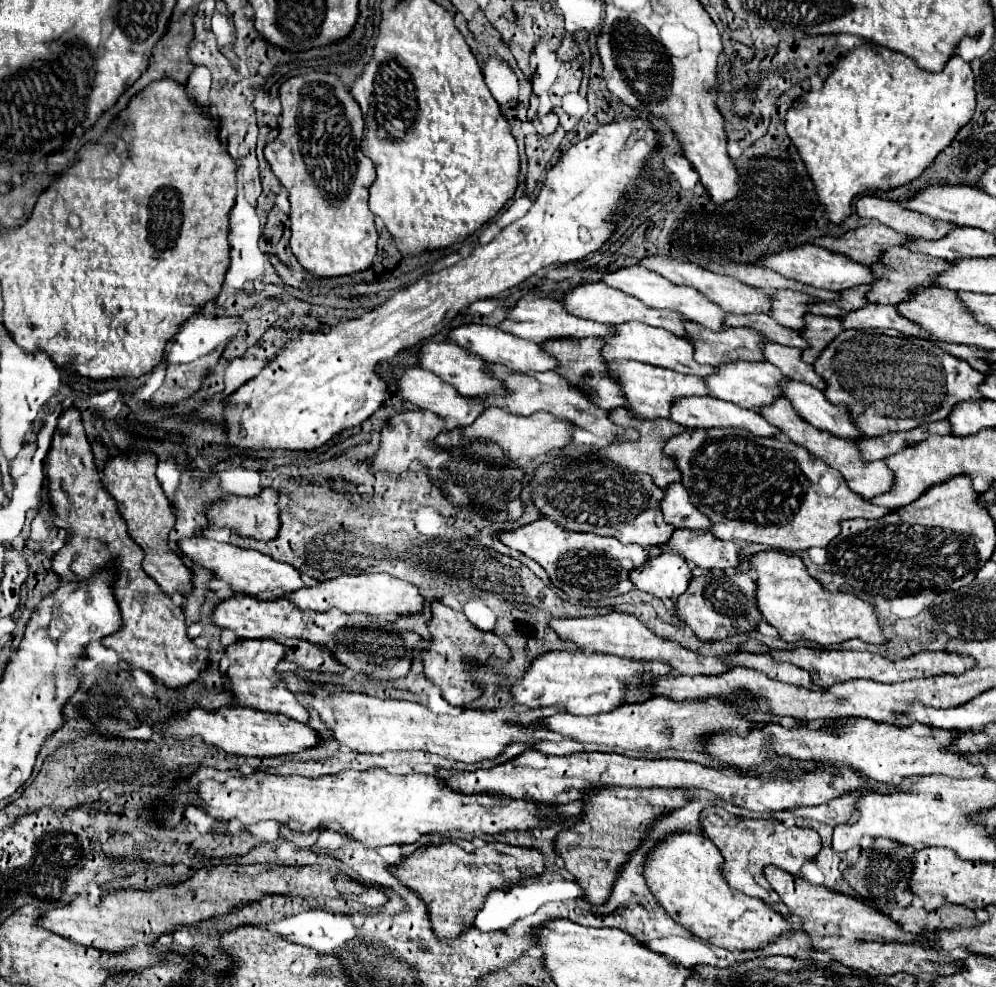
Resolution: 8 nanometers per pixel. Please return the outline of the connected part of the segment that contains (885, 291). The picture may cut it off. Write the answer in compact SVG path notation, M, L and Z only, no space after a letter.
M892 247L892 251L884 251L884 259L880 263L872 263L870 271L878 275L876 283L872 283L872 289L868 293L868 303L882 303L882 305L898 305L900 301L906 301L910 291L916 285L930 285L930 279L942 273L948 267L948 261L936 259L924 253L914 253L904 247Z

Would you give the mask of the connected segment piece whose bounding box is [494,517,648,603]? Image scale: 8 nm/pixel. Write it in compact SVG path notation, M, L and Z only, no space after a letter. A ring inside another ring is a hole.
M548 517L534 523L526 523L512 531L496 531L500 539L510 549L518 549L524 555L538 561L550 575L552 583L562 589L568 597L580 599L586 603L600 603L616 595L624 595L632 589L628 573L648 561L648 551L636 545L624 545L612 537L600 537L594 533L572 533L564 531Z

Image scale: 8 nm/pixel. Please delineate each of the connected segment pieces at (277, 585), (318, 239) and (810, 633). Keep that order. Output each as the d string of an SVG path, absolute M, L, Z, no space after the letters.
M186 537L186 539L178 541L178 547L196 565L212 571L212 575L216 579L228 583L234 593L246 593L246 595L252 595L258 599L274 601L274 599L280 599L280 595L286 595L290 591L304 587L300 573L292 565L278 563L260 551L252 551L252 549L246 551L246 549L234 547L230 543L218 543L218 541L212 541L206 537Z
M310 71L290 77L280 87L282 115L280 133L264 147L264 157L270 163L274 175L290 193L290 247L300 265L318 277L336 277L364 271L372 265L376 255L378 233L374 227L374 215L368 209L368 189L376 179L374 165L360 151L362 139L362 111L342 79L334 73Z
M762 551L750 557L750 571L756 581L756 605L762 617L778 631L782 641L814 641L822 647L838 645L848 639L862 639L866 643L882 643L884 635L870 603L850 593L828 593L812 579L798 555L780 551Z

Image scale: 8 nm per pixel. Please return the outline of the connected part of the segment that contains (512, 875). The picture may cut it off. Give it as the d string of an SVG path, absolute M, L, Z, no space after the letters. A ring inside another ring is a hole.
M444 841L440 845L418 847L410 857L404 857L390 869L396 879L420 895L428 909L434 935L446 939L460 935L464 927L472 925L474 915L482 909L490 891L512 885L524 877L540 875L544 871L544 859L534 849L522 849L506 843L486 843L480 851L468 853L452 841Z

